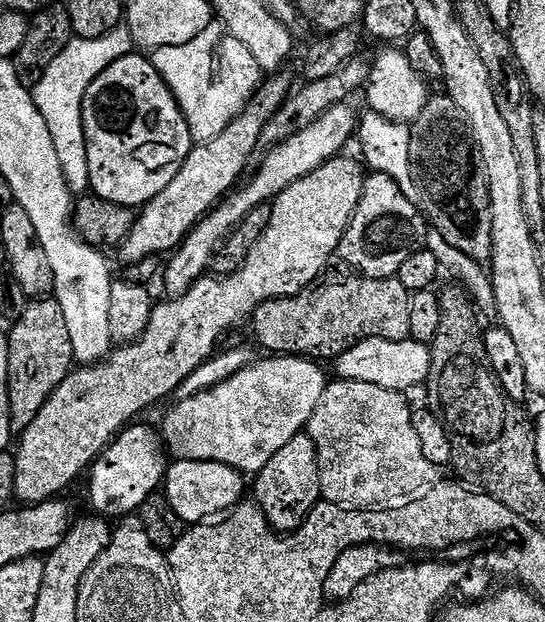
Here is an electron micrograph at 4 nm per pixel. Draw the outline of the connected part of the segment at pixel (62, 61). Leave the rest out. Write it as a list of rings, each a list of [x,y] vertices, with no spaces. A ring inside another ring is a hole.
[[[127,25],[116,27],[103,38],[73,38],[70,43],[51,61],[51,65],[40,72],[37,87],[32,88],[33,100],[51,129],[51,141],[55,141],[55,153],[59,153],[59,165],[69,190],[85,193],[90,190],[87,169],[87,145],[83,129],[82,103],[87,89],[99,77],[99,73],[109,68],[115,61],[134,52],[135,44]]]

